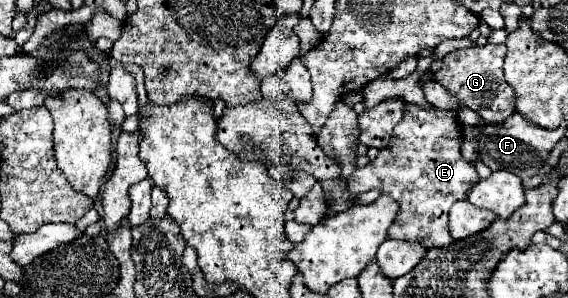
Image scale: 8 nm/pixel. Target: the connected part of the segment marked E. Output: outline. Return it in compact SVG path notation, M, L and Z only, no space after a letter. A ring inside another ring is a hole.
M408 104L402 122L394 128L388 148L380 150L378 158L358 168L348 180L352 196L371 190L390 195L398 204L398 216L388 228L388 238L404 240L430 250L434 246L450 246L454 240L448 232L448 212L456 200L464 200L478 174L470 162L460 154L460 128L454 112L428 112L420 106Z

